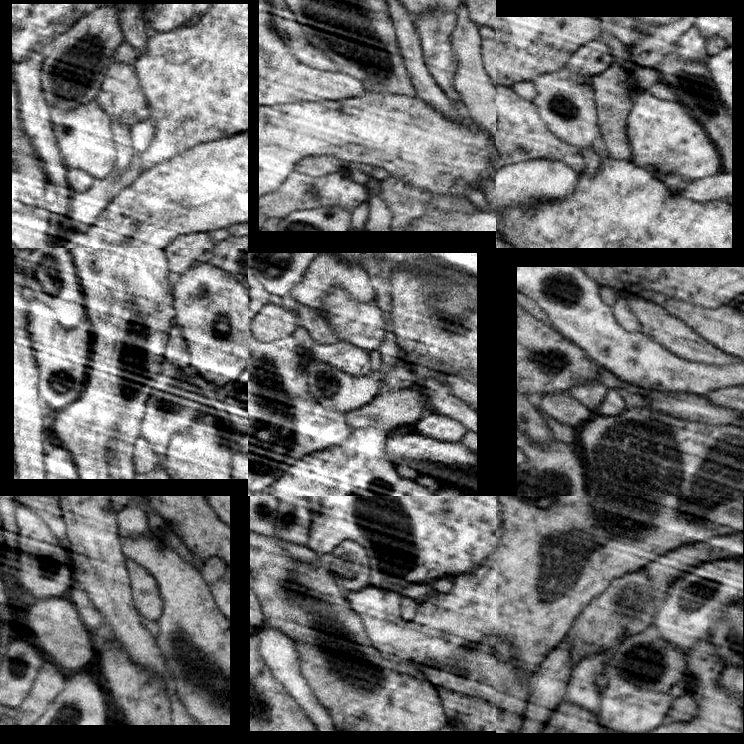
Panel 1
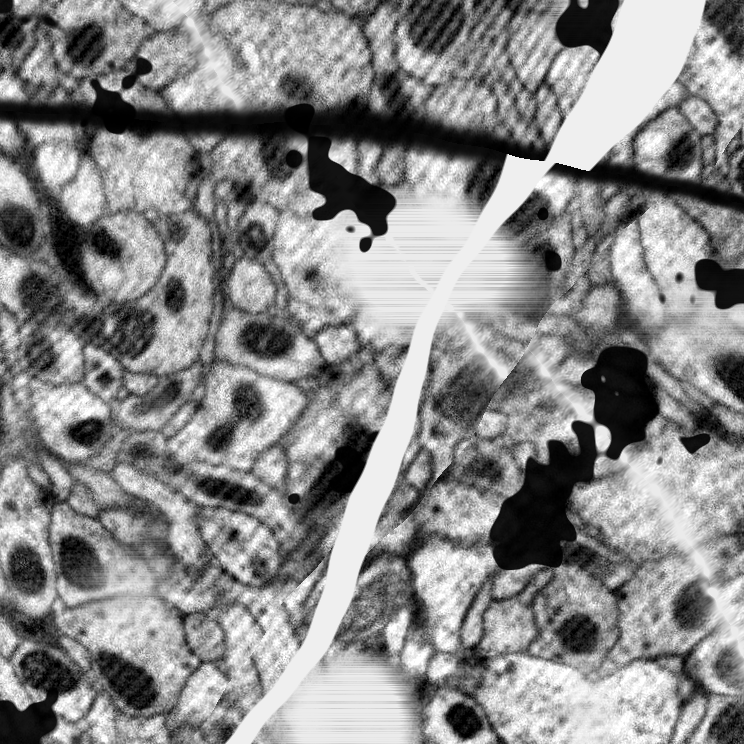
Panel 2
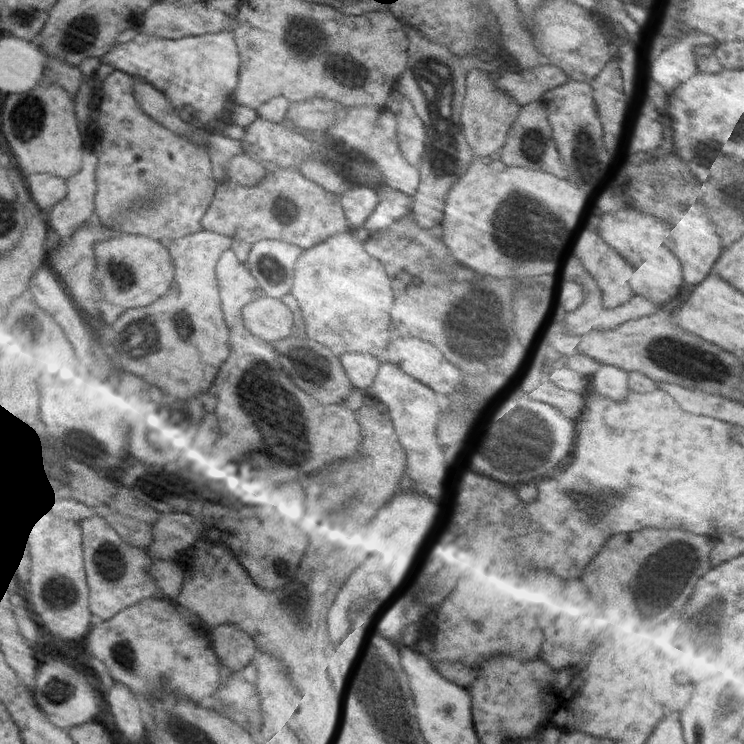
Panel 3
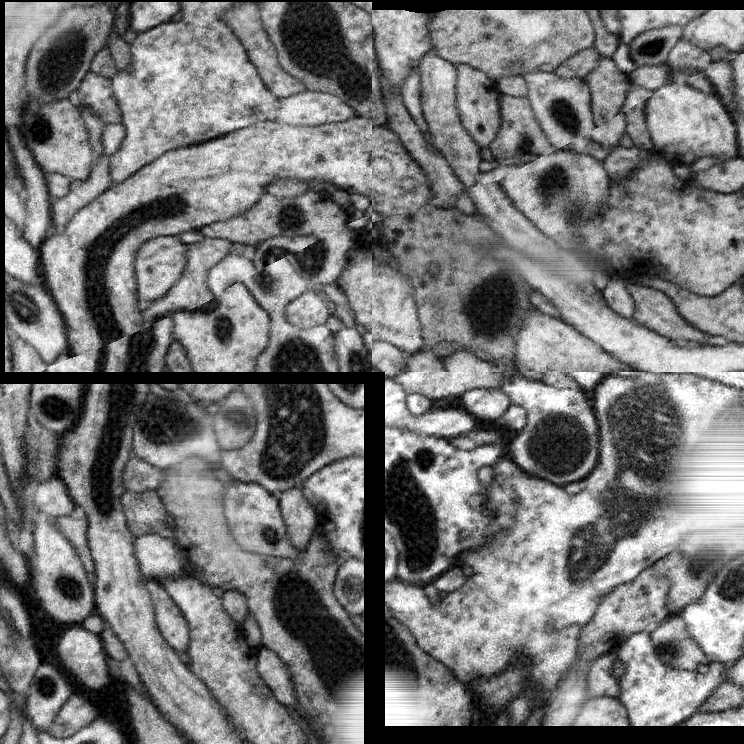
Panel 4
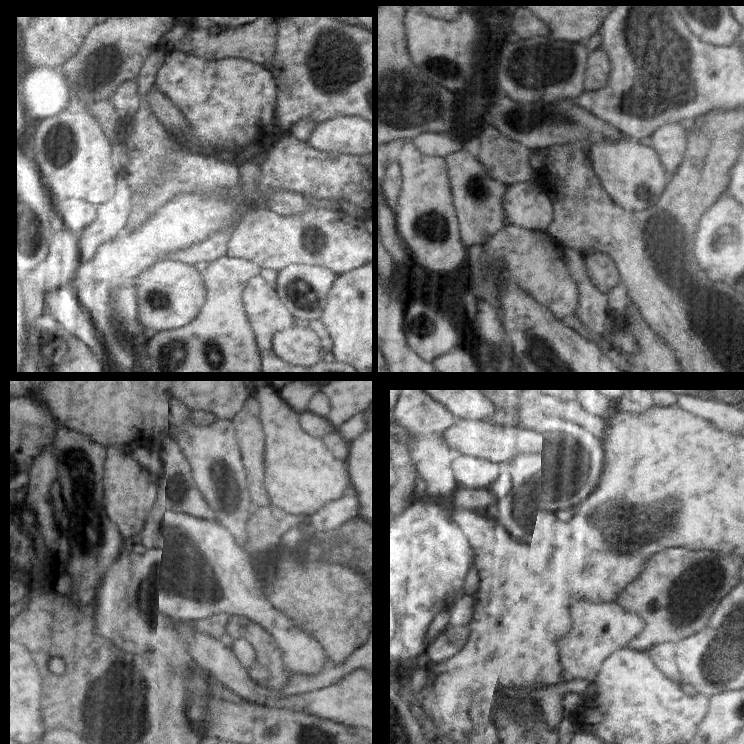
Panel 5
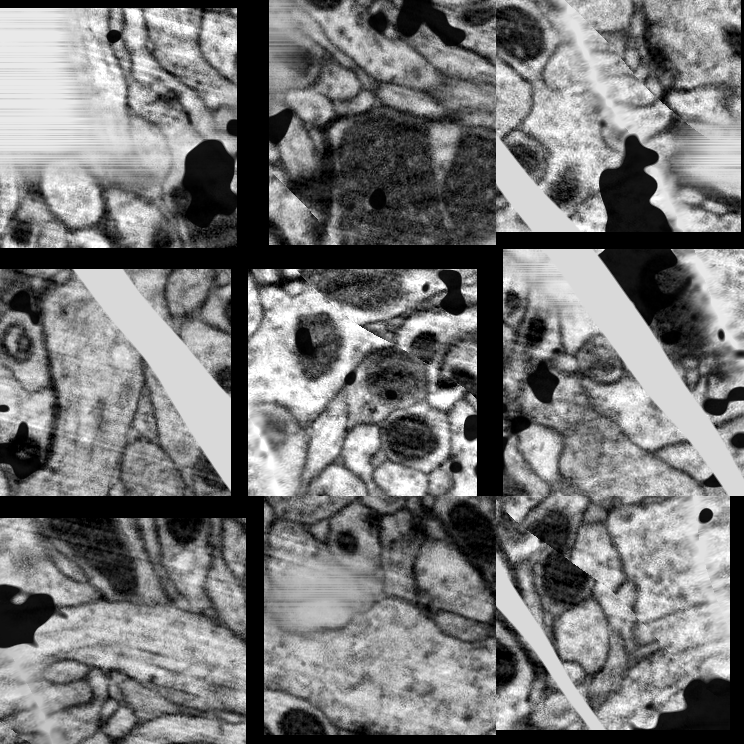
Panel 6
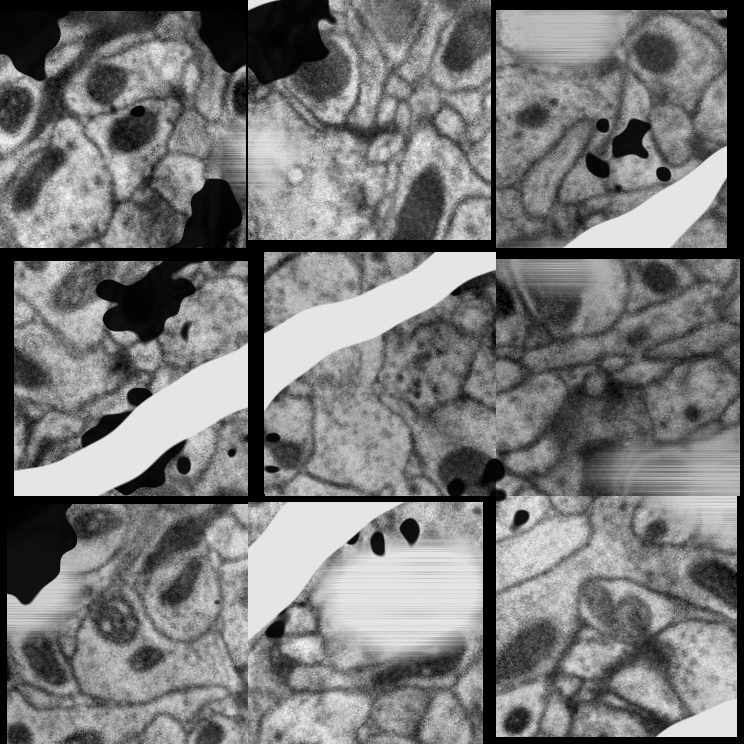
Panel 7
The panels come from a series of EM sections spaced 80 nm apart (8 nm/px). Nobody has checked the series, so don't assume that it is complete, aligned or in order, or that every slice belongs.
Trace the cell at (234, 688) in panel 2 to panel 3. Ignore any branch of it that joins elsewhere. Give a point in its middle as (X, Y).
(239, 700)

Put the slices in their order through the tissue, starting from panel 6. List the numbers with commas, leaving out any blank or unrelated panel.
6, 1, 4, 5, 3, 7, 2

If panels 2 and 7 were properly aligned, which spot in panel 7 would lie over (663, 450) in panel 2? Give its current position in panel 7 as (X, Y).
(327, 165)

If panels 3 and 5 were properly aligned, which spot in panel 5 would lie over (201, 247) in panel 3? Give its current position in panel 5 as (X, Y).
(229, 270)

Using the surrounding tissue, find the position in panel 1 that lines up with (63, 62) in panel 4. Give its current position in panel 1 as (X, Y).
(85, 58)

